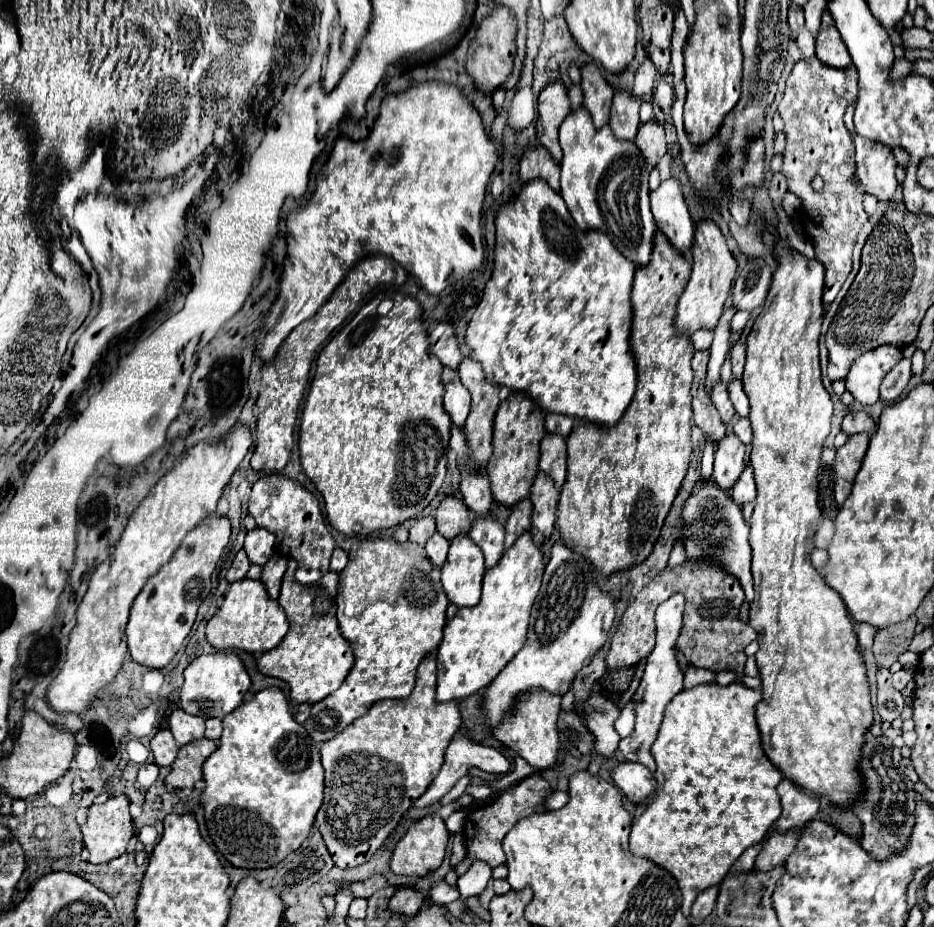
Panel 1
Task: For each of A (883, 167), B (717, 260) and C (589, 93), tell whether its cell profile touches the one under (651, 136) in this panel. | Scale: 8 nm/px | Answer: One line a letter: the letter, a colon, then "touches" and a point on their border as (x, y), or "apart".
A: apart
B: apart
C: apart

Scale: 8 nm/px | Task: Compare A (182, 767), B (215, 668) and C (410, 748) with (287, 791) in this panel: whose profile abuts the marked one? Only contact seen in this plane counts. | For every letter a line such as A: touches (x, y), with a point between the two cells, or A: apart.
A: touches (205, 760)
B: touches (233, 710)
C: touches (323, 786)

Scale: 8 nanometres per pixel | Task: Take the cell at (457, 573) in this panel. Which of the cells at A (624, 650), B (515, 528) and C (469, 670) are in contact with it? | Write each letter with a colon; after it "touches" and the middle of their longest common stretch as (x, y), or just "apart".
A: apart
B: apart
C: touches (479, 596)

